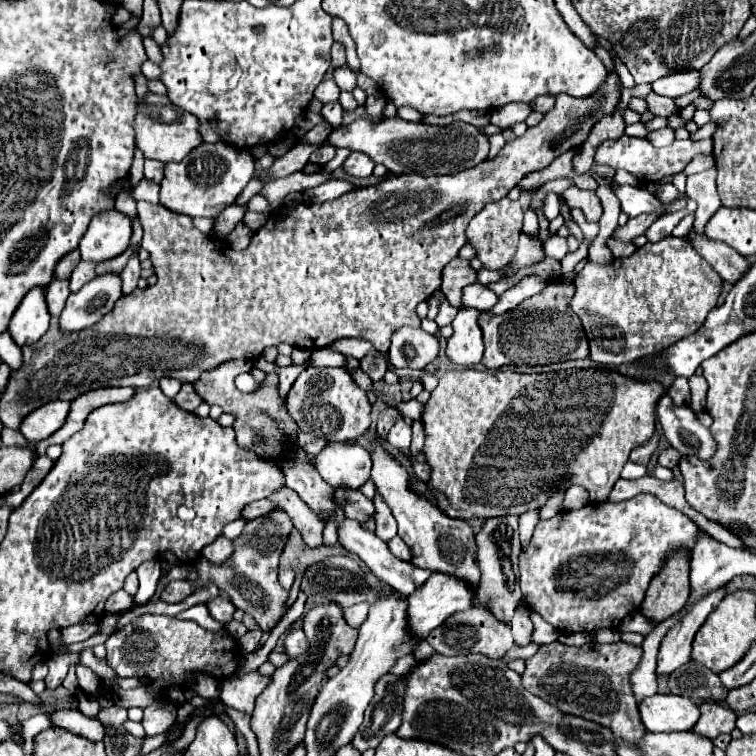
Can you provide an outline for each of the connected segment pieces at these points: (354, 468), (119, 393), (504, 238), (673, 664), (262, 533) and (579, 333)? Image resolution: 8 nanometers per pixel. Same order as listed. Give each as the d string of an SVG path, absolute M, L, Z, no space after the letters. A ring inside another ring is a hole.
M329 442L315 456L315 468L329 486L345 484L357 490L369 480L371 456L359 444Z
M103 388L103 390L91 390L79 398L75 398L75 402L71 402L71 410L67 416L67 422L47 440L41 440L35 444L37 454L45 454L45 450L51 444L63 444L67 438L71 438L75 432L79 432L83 428L85 418L99 406L105 404L113 404L113 402L125 402L131 398L135 390L133 388Z
M501 198L499 202L487 204L469 224L467 238L469 244L477 250L477 258L483 262L487 270L499 270L511 262L515 256L515 246L519 244L519 234L523 226L523 210L519 202L513 202L509 198Z
M715 590L707 594L703 600L693 604L693 608L687 612L683 622L679 622L671 634L667 634L661 642L659 656L657 656L657 674L671 674L679 666L691 660L691 642L695 632L701 628L705 618L715 610L715 606L725 596L725 590Z
M275 508L269 514L247 522L243 534L237 540L233 540L235 546L233 556L223 566L215 566L203 558L203 568L199 568L201 582L213 580L219 586L219 590L227 592L229 600L237 608L241 608L243 612L255 618L257 626L263 632L273 630L275 624L281 620L281 616L287 612L289 592L277 582L277 566L279 566L281 548L285 546L291 528L293 524L289 516L283 510Z
M557 280L549 282L541 294L521 302L515 312L491 314L487 324L479 324L485 342L485 356L481 364L489 370L497 370L501 366L537 366L537 364L553 364L565 360L587 358L589 346L587 336L581 326L577 314L569 310L569 302L575 294L573 284L561 284Z

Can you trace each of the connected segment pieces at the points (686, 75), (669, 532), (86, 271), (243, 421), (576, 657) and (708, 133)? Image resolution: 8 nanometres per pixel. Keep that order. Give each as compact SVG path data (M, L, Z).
M681 72L681 74L671 74L667 78L655 80L651 84L651 88L659 96L677 98L677 96L683 96L683 94L695 90L697 84L699 84L699 72Z
M637 494L625 502L589 502L579 510L561 510L557 516L541 520L535 526L527 548L521 550L519 572L523 598L559 632L595 632L599 628L617 630L625 616L639 610L651 578L659 574L667 556L681 546L687 546L693 536L695 524L653 494Z
M81 260L81 262L77 264L77 268L73 270L73 274L71 274L71 280L69 280L71 292L77 292L79 288L83 288L83 286L85 286L87 282L91 282L93 278L95 278L95 264Z
M236 359L223 362L217 366L215 370L209 370L207 374L203 374L203 378L199 378L199 382L193 384L193 388L195 388L195 392L203 398L203 402L207 402L207 404L219 404L219 406L223 408L223 412L235 416L233 430L235 430L237 442L239 442L241 446L253 448L253 450L257 450L259 454L277 460L279 454L283 452L285 434L287 434L287 432L289 432L289 434L297 434L297 426L295 426L295 422L291 420L291 416L287 414L285 402L281 402L279 396L277 396L279 376L277 376L275 372L267 374L267 378L265 378L265 382L263 382L263 388L257 390L257 392L243 394L243 392L237 390L234 385L236 371L244 371L244 365L252 365L252 361Z
M551 642L541 646L537 654L527 660L523 686L531 694L557 706L565 714L593 720L605 728L611 728L611 732L623 740L639 742L647 730L635 706L635 696L629 686L629 674L635 670L641 654L641 646L631 646L625 642L605 646L589 642L579 648Z
M708 122L703 127L699 128L690 137L691 142L697 142L702 139L712 138L715 130L717 129L717 124L714 122Z

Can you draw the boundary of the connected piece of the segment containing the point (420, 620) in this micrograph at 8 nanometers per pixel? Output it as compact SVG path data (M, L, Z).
M431 574L431 578L427 578L427 582L415 590L415 594L411 594L411 598L407 598L407 630L415 640L425 640L429 636L429 632L433 628L437 628L443 620L447 620L451 614L459 612L459 610L467 610L471 608L471 600L473 600L473 592L471 588L455 578L455 576L447 576L447 574Z

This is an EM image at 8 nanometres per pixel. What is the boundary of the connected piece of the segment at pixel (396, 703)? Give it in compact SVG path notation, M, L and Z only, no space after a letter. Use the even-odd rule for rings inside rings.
M385 674L383 678L379 678L379 682L375 684L373 700L371 700L369 708L365 710L365 720L363 720L355 740L351 742L359 752L365 752L367 748L377 748L379 742L387 734L393 734L399 728L399 724L401 724L401 710L403 710L403 698L405 698L405 682L401 680L401 676Z

